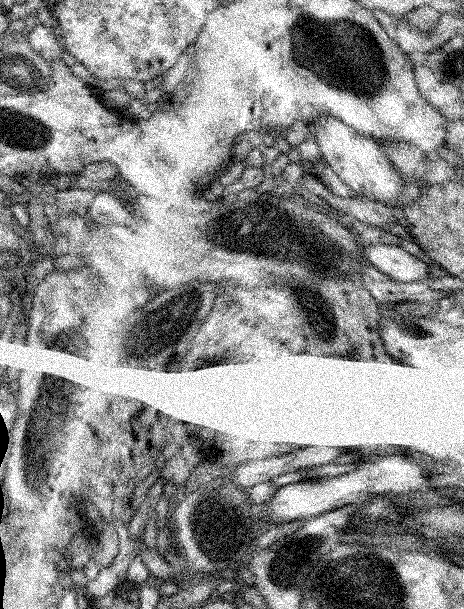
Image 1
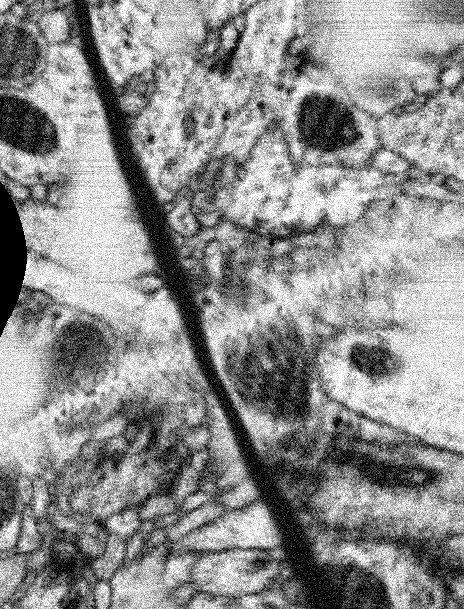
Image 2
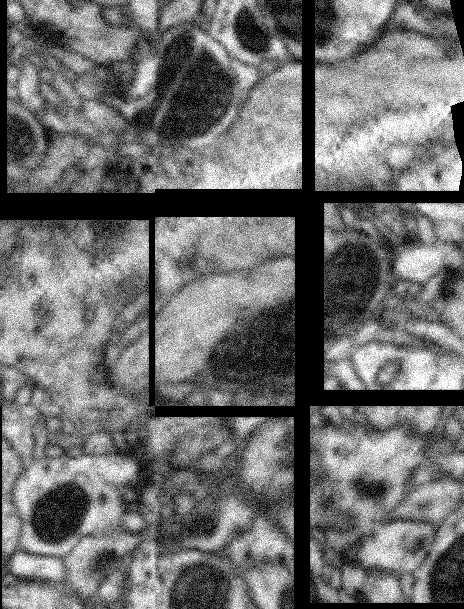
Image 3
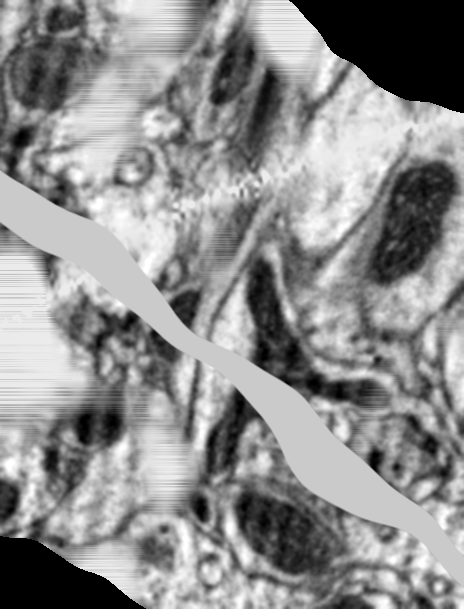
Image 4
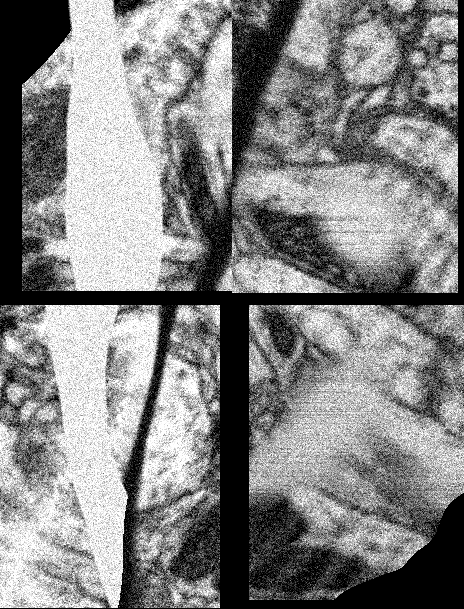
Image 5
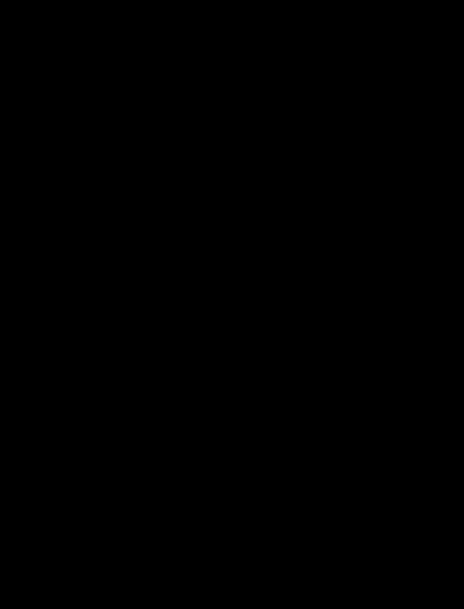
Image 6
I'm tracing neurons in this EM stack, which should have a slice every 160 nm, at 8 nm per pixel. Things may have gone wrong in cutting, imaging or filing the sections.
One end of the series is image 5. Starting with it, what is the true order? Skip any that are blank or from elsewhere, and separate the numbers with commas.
5, 4, 2, 1, 3

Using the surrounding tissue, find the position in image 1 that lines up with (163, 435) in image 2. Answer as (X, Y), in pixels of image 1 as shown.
(115, 483)

